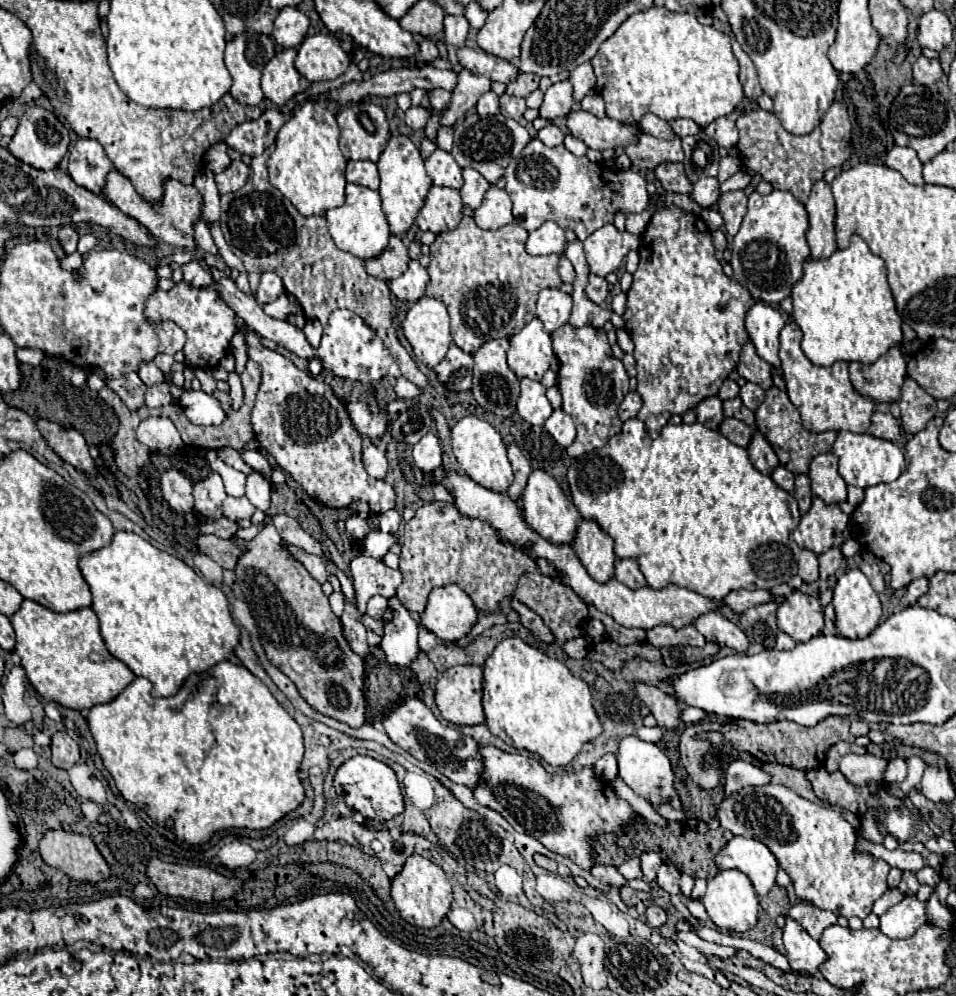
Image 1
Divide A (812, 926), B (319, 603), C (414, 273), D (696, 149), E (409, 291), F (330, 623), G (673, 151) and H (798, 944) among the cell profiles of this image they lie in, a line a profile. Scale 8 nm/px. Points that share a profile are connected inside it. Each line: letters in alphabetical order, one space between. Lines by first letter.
A
B F
C E
D
G
H

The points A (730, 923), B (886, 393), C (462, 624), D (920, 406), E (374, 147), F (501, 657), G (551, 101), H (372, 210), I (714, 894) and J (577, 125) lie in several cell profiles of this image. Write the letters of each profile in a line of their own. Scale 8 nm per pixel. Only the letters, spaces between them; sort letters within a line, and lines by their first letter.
A I
B
C
D
E
F
G
H
J

